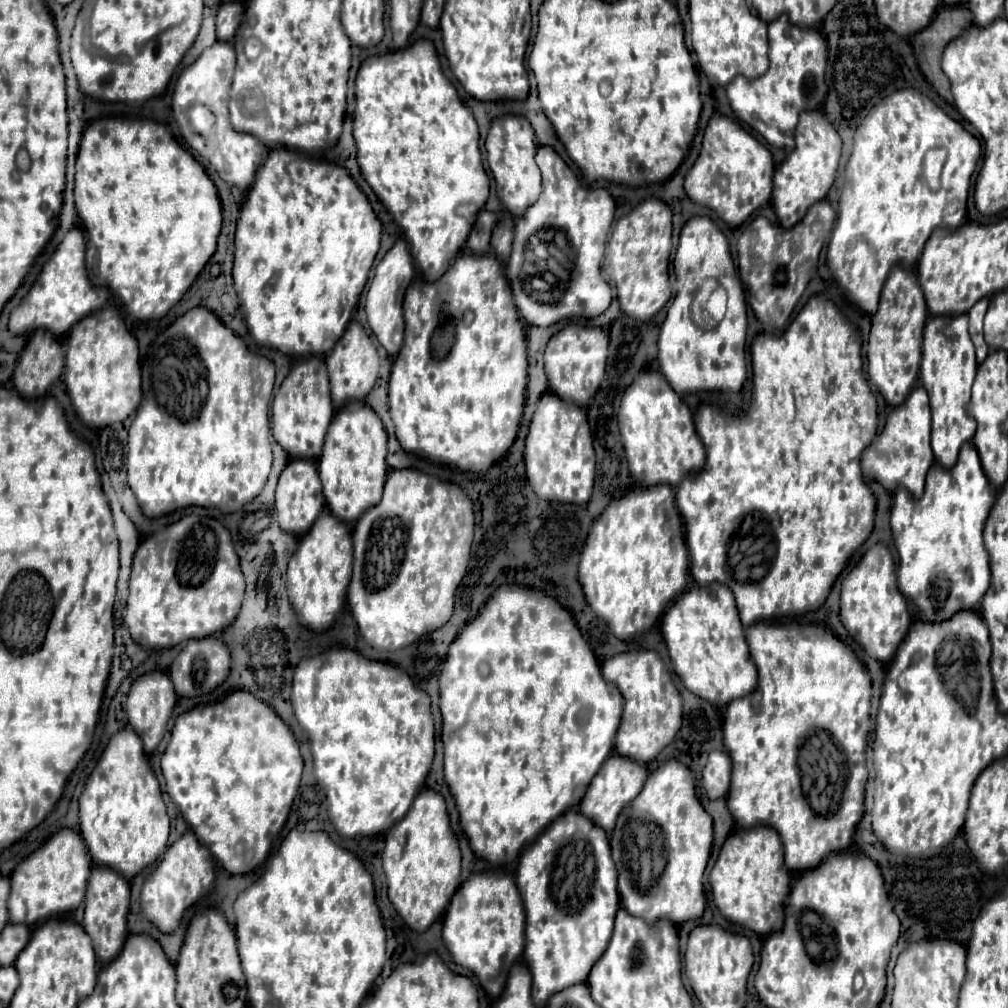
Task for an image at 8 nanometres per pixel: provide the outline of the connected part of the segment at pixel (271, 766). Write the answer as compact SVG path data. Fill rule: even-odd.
M233 691L219 703L195 707L175 719L171 741L161 757L161 769L167 795L179 807L197 839L209 847L223 869L243 875L270 855L273 839L283 829L297 795L303 759L291 729L269 705L249 691Z

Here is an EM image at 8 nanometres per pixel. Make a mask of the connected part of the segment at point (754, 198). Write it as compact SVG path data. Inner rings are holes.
M713 117L703 135L697 161L685 177L685 193L691 201L713 209L731 229L771 199L773 159L769 149L729 117Z

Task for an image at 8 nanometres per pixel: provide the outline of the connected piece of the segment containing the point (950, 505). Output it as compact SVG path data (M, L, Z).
M965 443L953 469L943 469L937 463L929 469L921 499L911 499L905 489L895 493L891 529L899 553L897 585L917 605L925 621L943 623L957 611L979 609L991 581L983 527L993 503L995 491L971 443Z

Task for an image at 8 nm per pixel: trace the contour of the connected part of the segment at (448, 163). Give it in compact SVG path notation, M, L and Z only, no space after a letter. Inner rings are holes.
M417 41L415 45L409 47L409 51L391 51L379 57L371 57L369 61L365 61L357 73L357 81L355 81L355 115L353 115L353 137L357 143L357 163L359 169L365 177L365 181L369 183L369 187L373 189L373 193L377 195L377 199L385 205L385 209L393 215L395 223L399 225L401 233L405 235L405 241L409 245L409 251L423 275L425 281L437 281L443 273L447 273L447 269L451 267L451 261L459 255L459 251L465 247L465 241L469 237L469 231L475 225L475 219L479 215L479 211L483 209L487 197L489 197L489 177L483 169L483 159L481 159L481 151L479 149L480 133L477 129L477 123L473 119L473 113L469 111L469 107L465 107L461 103L461 99L457 97L455 87L451 85L451 81L443 75L435 47L431 41Z

